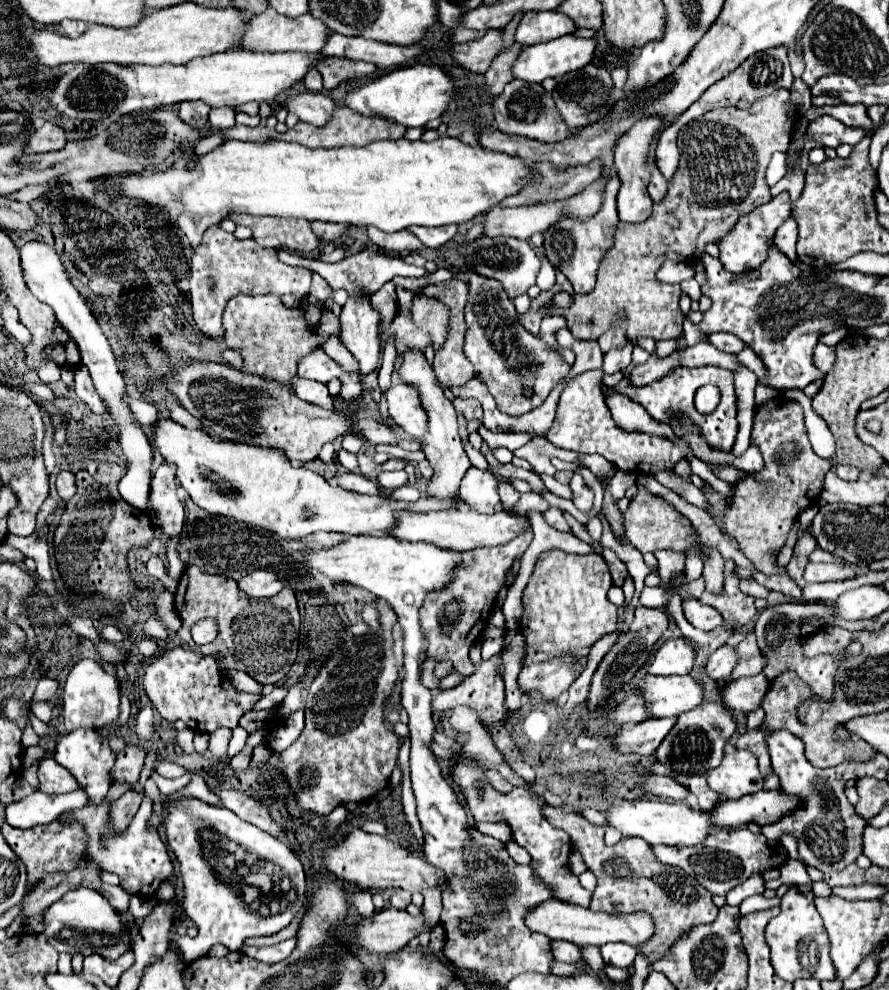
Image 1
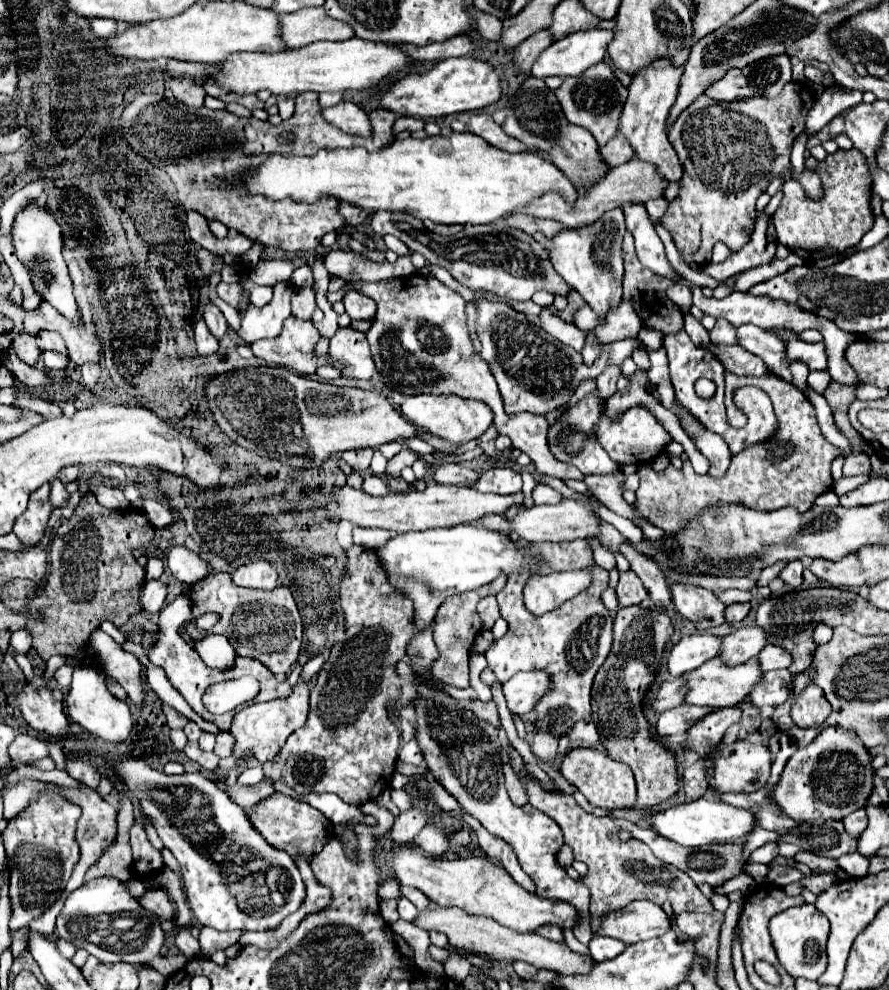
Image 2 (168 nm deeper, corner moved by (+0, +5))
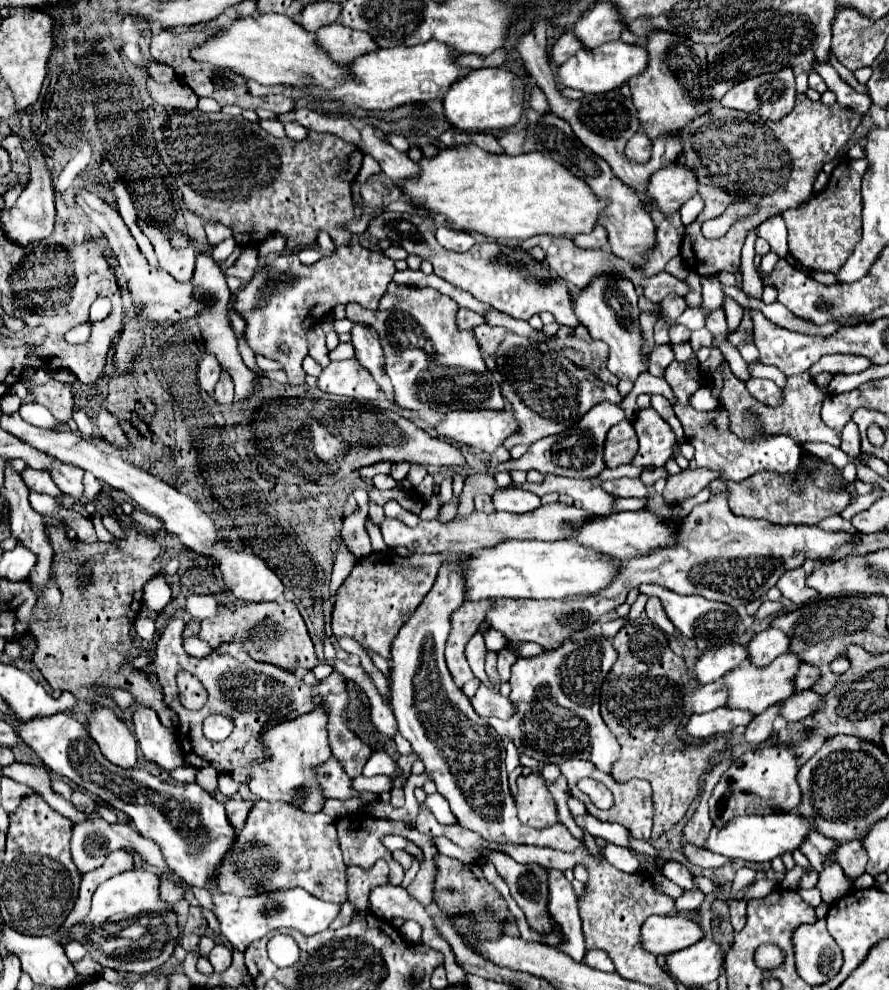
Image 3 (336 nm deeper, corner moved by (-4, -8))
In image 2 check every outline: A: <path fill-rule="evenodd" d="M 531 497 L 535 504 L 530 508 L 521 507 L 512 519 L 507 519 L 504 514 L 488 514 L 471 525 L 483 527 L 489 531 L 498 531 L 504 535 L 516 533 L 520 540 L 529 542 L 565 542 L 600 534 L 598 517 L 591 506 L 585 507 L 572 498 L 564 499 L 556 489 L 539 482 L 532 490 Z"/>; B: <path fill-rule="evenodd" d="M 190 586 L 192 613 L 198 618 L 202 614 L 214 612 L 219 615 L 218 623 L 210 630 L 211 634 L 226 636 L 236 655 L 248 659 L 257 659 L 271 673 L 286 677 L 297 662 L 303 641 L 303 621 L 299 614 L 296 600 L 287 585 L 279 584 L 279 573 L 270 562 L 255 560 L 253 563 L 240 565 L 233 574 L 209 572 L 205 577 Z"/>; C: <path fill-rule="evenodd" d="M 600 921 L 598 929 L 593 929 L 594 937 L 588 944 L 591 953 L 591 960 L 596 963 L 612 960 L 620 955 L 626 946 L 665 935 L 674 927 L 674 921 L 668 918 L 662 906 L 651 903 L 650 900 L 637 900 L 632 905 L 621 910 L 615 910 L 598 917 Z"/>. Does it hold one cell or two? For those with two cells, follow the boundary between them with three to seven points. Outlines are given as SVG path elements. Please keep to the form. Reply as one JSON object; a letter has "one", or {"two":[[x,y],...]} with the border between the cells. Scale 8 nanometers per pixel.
{"A":{"two":[[563,498],[553,504],[534,504]]},"B":{"two":[[232,574],[231,579],[240,586],[263,589],[279,586]]},"C":{"two":[[594,935],[611,936],[627,945]]}}

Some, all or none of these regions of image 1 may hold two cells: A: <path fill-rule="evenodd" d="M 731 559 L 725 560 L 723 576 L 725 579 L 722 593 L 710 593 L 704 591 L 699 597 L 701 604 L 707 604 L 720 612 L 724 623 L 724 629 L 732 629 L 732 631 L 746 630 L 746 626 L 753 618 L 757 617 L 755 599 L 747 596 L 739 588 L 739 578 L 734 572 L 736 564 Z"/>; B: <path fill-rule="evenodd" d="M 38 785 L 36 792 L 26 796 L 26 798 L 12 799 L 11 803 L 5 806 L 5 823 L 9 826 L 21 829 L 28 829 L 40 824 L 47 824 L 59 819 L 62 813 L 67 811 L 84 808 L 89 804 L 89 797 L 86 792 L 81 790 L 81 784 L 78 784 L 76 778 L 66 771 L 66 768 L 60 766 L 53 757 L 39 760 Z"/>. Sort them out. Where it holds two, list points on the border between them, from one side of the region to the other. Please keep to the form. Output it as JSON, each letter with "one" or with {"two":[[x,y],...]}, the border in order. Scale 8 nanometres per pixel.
{"A":"one","B":{"two":[[80,789],[56,795],[36,791]]}}

